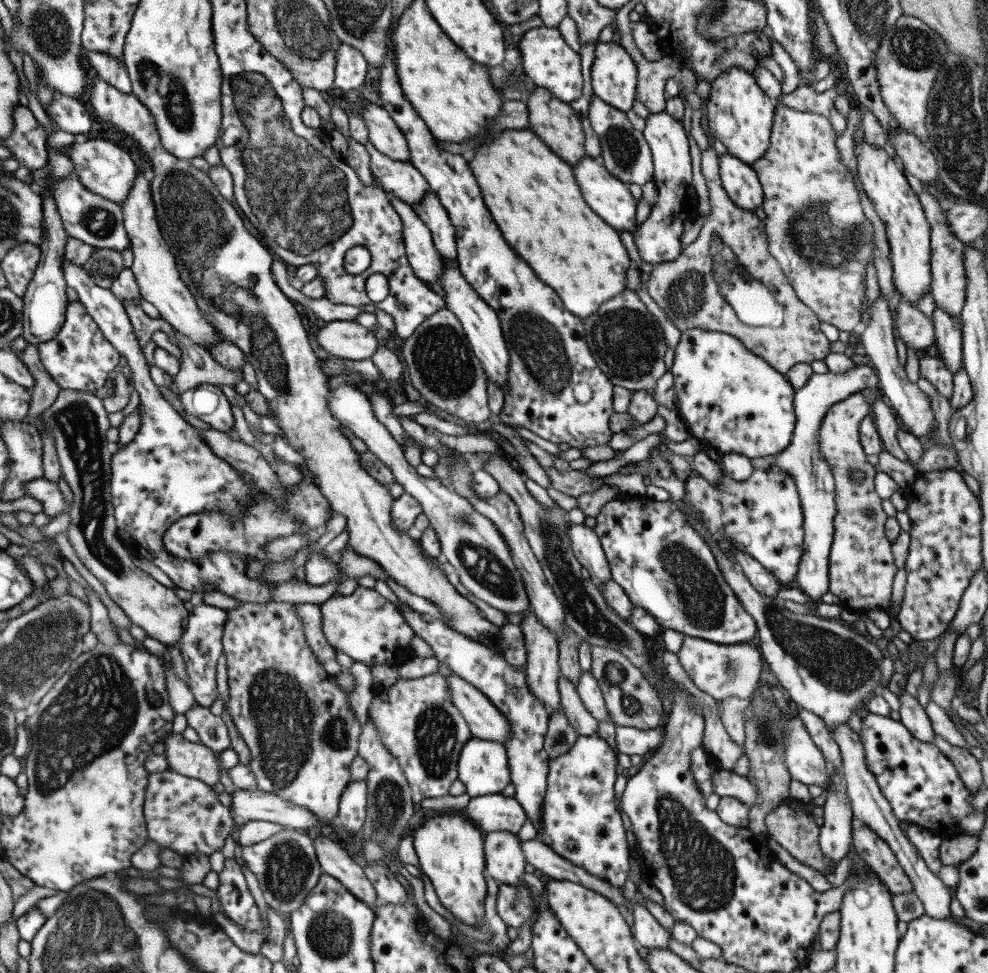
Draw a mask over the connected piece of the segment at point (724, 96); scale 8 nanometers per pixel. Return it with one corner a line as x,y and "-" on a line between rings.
729,68
709,83
706,97
706,118
708,128
714,140
719,140
726,152
751,166
769,146
770,128
772,125
773,100
759,90
752,74
741,68

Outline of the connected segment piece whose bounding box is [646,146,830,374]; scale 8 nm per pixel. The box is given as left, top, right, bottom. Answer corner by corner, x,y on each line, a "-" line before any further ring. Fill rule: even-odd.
711,146
701,153
700,172
703,174
705,186
707,187
708,202
710,206
709,216
704,218
703,224
695,240
684,245
681,252
677,255
677,258
660,262
653,266
652,270
648,273
647,294
649,294
653,302
661,308
665,313
665,316
671,321
671,324
673,324
680,333
685,333
687,330
697,328
734,336
747,350
750,350
760,359
763,359
769,366
773,367
781,374
785,374
791,366
799,364
800,362
809,364
810,362
813,362
813,360
823,360
830,353
830,342
827,341
827,338
820,332
818,318
813,314
813,311
810,308
807,308
807,306
796,297
793,287
786,281
785,275
779,268
778,262
769,254
766,245
766,234
764,233
764,221
756,217
753,212
735,206
728,195
723,191
718,174
718,155
713,151
713,147

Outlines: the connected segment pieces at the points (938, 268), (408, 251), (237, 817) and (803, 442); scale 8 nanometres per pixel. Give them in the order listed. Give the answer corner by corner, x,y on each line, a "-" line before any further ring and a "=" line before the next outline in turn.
913,183
913,185
930,228
930,294
934,306
942,308
949,316
958,319
964,303
966,281
963,261
961,260
962,250
965,245
971,245
971,243
957,240
948,227
944,215
946,210
939,206
939,202
933,196
927,192
921,192
917,187
919,184
=
391,194
387,195
402,224
404,251
413,274
422,281
437,282
442,273
442,262
429,229
415,216
411,206
=
235,787
231,796
231,815
234,824
245,824
249,820
263,820
282,824
285,828
303,831
315,824
331,825
331,822
318,822
316,816
307,809
279,799
270,792
257,787
242,789
=
856,356
854,367
841,374
812,373
805,384
795,390
792,398
794,429
790,443
777,453
772,469
779,468
790,474
798,492
803,516
803,554
799,562
794,587
811,599
821,599
828,591
828,555
832,541
833,517
836,515
834,503
834,482
829,466
818,451
818,428
824,412
836,402
857,393
863,388
874,388
878,382
874,369
866,365
863,357

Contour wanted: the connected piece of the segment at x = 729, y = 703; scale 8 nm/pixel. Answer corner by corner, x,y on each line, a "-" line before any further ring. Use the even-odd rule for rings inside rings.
736,696
717,700
719,718
729,735
729,738
741,749
744,748
744,719
743,714
748,708
748,700
739,700

